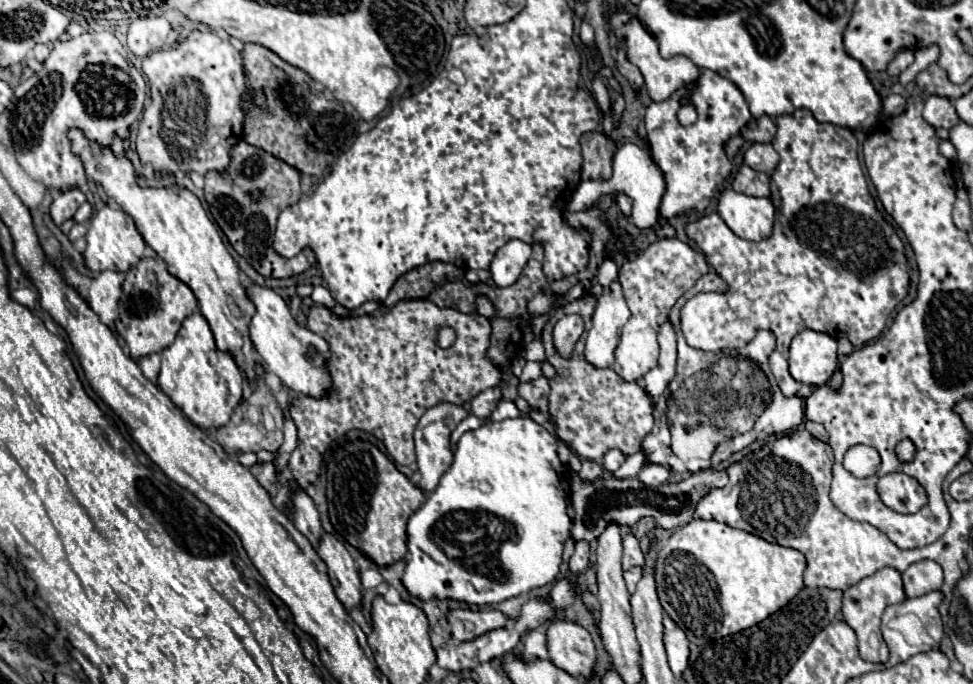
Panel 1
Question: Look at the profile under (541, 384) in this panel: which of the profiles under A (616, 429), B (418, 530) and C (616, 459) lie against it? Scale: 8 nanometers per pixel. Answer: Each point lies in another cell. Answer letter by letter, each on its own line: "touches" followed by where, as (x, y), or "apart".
A: touches (548, 397)
B: touches (536, 421)
C: apart

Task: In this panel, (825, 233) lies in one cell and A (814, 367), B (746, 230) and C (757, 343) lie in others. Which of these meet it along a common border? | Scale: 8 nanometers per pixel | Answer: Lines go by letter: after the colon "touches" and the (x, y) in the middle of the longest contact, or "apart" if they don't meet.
A: touches (810, 329)
B: touches (746, 238)
C: touches (765, 330)

